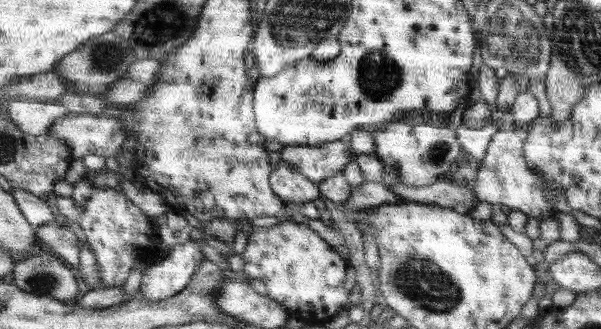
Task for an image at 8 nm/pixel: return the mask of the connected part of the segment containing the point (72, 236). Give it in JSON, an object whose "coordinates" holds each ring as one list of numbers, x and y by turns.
{"coordinates":[[58,222,46,223,34,229,39,246,47,248,62,257,78,271,76,278,80,281,81,269,79,269,79,255,81,237,73,227,64,227]]}

